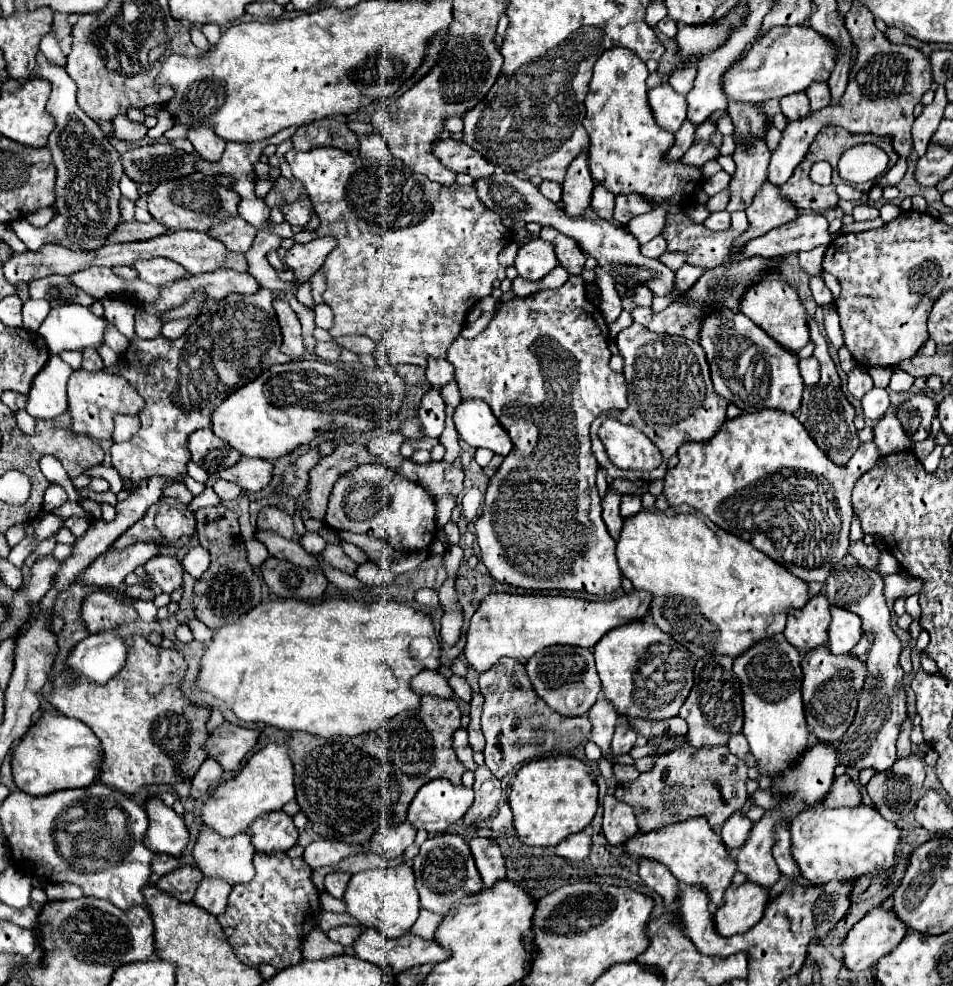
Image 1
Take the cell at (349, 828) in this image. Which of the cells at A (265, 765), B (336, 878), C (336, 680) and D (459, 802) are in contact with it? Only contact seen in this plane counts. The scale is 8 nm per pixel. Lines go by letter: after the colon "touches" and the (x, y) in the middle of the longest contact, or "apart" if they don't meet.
A: touches (293, 768)
B: apart
C: touches (361, 733)
D: touches (424, 786)

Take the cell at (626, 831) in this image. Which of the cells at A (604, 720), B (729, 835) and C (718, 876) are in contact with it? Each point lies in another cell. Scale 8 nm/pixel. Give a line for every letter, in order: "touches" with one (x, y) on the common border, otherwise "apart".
A: apart
B: apart
C: touches (630, 838)

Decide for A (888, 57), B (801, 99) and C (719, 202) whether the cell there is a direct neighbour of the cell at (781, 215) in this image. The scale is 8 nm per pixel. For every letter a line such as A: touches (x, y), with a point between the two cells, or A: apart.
A: touches (772, 182)
B: apart
C: apart

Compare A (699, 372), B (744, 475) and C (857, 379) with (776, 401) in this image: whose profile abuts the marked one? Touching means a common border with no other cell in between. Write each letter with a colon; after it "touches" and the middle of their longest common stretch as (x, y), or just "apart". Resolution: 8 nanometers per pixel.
A: touches (710, 374)
B: touches (769, 407)
C: apart

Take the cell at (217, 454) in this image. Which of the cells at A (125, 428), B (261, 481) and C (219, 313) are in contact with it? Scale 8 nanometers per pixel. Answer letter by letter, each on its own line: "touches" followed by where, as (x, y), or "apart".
A: apart
B: touches (229, 466)
C: touches (188, 438)

